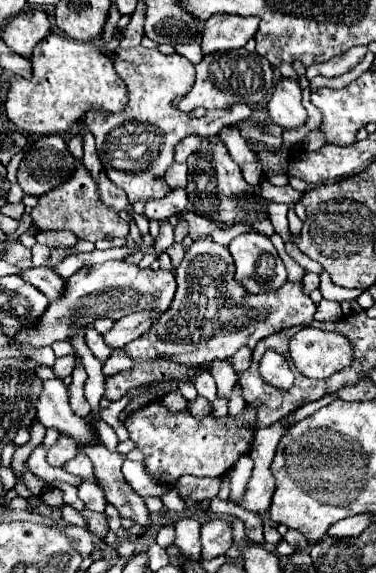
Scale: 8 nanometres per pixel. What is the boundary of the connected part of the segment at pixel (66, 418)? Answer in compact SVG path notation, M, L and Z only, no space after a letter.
M50 379L42 383L42 393L36 403L36 419L44 427L56 427L60 433L68 433L76 437L80 451L88 441L94 439L94 431L90 423L72 413L68 405L68 389L60 379Z

